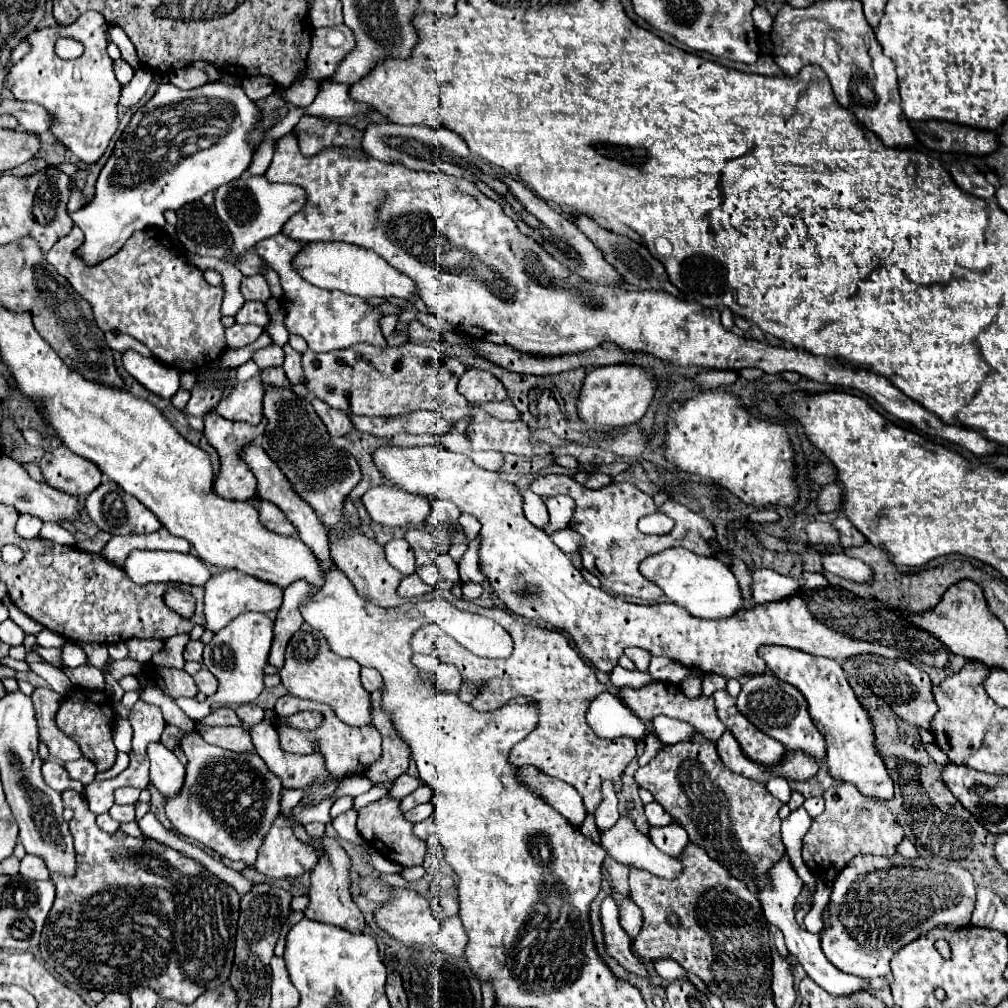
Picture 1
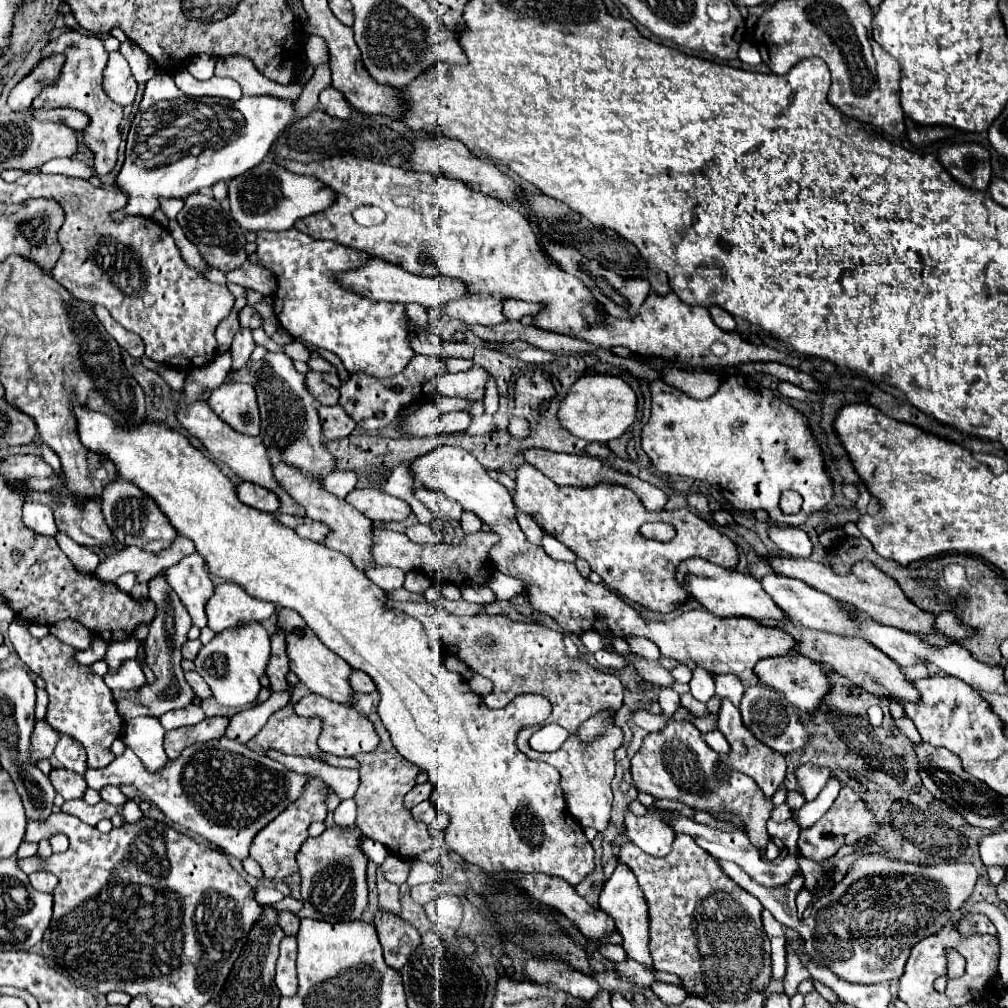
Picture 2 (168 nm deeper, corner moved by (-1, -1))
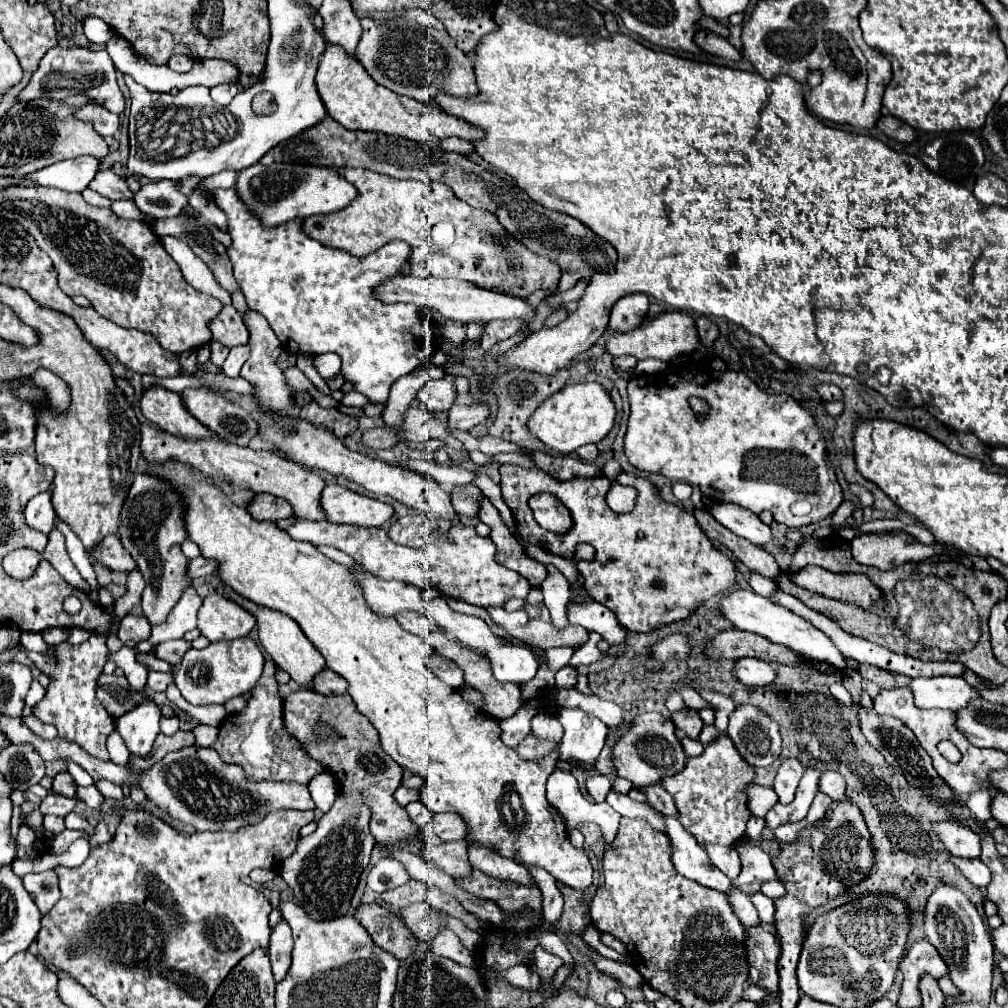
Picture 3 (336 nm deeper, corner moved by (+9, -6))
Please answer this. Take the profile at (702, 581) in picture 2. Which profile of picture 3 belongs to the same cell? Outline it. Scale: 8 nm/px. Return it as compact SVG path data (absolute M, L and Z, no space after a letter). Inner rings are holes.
M735 590L733 596L729 598L721 598L719 602L719 612L739 630L747 630L747 632L755 632L755 634L761 634L765 638L769 638L771 642L777 642L777 644L785 644L789 646L791 650L795 652L801 652L805 654L807 658L815 660L815 662L825 662L837 670L843 670L845 668L845 658L841 656L841 652L833 646L833 642L821 632L817 630L811 622L807 622L805 618L797 616L795 612L791 612L789 608L781 606L781 604L775 604L767 598L761 598L759 594L755 592L749 592L749 590Z

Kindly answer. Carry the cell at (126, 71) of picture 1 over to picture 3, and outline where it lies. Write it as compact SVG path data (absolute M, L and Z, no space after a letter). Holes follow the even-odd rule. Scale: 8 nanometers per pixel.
M51 48L39 62L39 68L31 74L29 84L19 92L17 102L31 102L35 98L51 98L51 100L63 100L73 94L85 94L97 104L101 104L105 110L111 110L115 114L121 114L125 108L125 98L119 90L115 66L105 50L91 52L87 48Z

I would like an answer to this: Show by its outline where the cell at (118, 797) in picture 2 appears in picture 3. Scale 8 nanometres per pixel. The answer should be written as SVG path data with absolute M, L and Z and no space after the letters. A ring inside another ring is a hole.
M87 786L87 788L79 788L77 790L77 798L79 800L83 800L89 808L99 808L101 804L103 804L103 796L101 796L101 792L97 790L97 786Z

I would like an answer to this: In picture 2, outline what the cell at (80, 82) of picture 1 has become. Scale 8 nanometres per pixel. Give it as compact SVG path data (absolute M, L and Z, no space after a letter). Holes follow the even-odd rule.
M73 31L73 33L61 35L59 39L53 39L43 49L41 57L49 57L53 53L65 55L65 69L63 69L61 81L57 81L57 85L45 87L43 93L33 101L33 107L71 107L71 109L81 109L89 113L91 123L89 123L89 129L83 131L85 145L95 153L95 165L93 165L95 173L107 175L113 171L117 163L117 151L121 143L119 123L123 117L123 107L109 101L109 97L105 97L105 91L101 89L101 73L107 61L107 51L103 47L103 41L93 33Z

